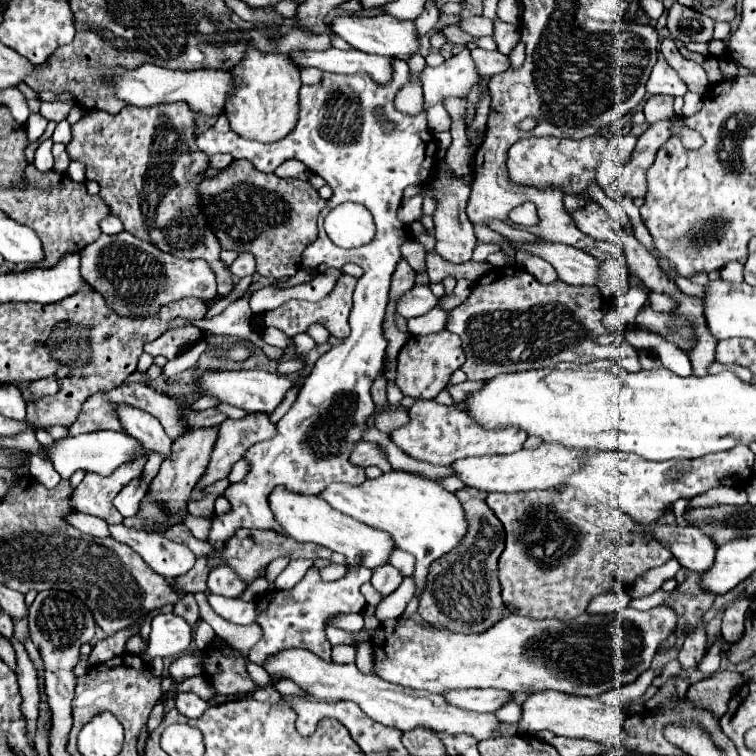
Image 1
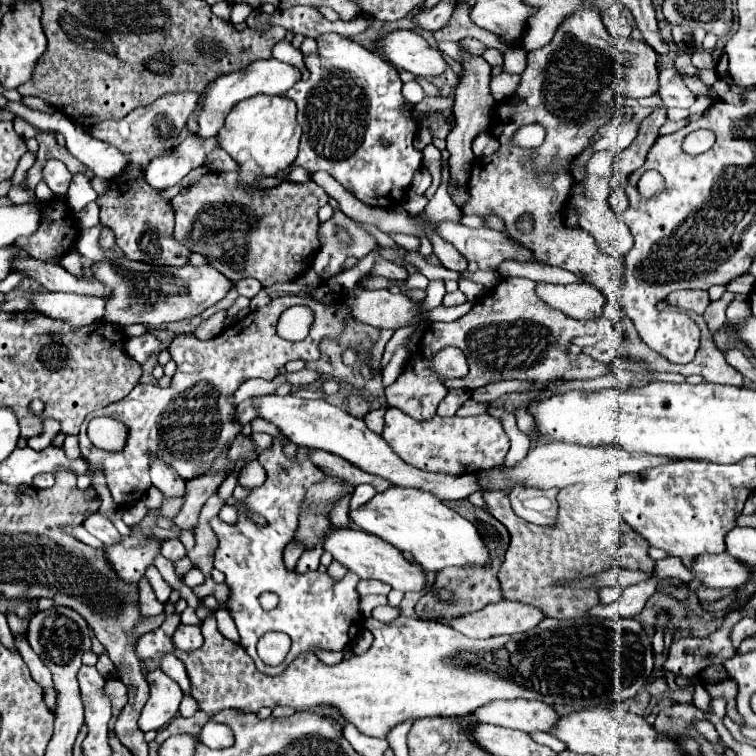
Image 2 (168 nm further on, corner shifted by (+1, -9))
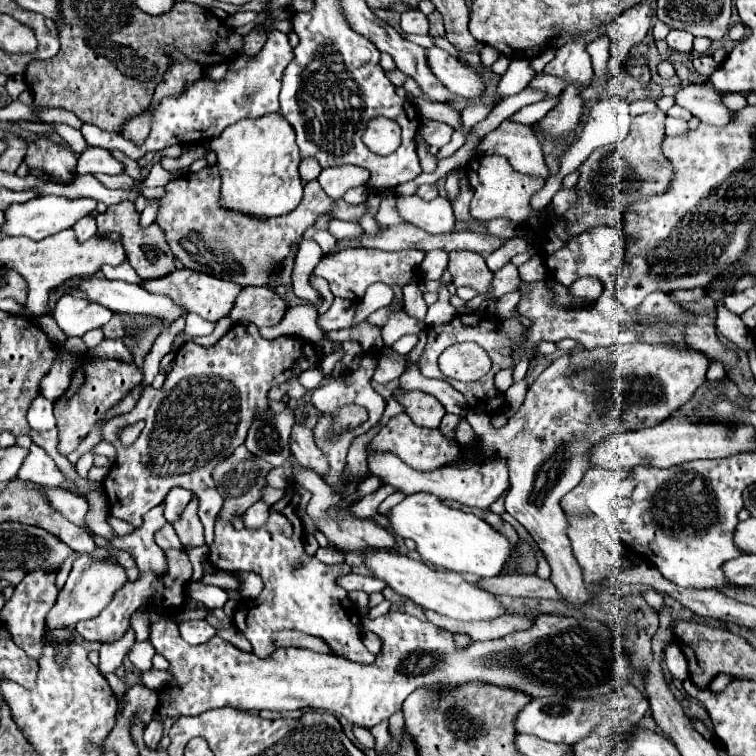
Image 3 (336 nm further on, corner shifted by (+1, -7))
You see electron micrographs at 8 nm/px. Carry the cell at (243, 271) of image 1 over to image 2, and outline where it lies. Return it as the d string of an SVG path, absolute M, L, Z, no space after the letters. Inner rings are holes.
M248 277L248 279L244 279L244 281L238 281L238 283L236 283L236 289L238 289L238 293L244 295L244 297L254 297L254 295L262 289L262 285L260 285L260 281Z

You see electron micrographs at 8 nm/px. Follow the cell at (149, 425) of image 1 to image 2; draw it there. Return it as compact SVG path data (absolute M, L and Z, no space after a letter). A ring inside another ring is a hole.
M152 457L150 477L152 477L152 485L158 487L164 495L184 493L184 479L166 461L160 461L160 457Z

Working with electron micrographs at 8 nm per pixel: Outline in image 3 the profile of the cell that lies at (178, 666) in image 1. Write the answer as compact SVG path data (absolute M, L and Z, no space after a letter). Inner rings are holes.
M152 719L150 725L144 729L144 745L148 749L156 751L160 739L162 739L162 723L160 723L160 719Z

